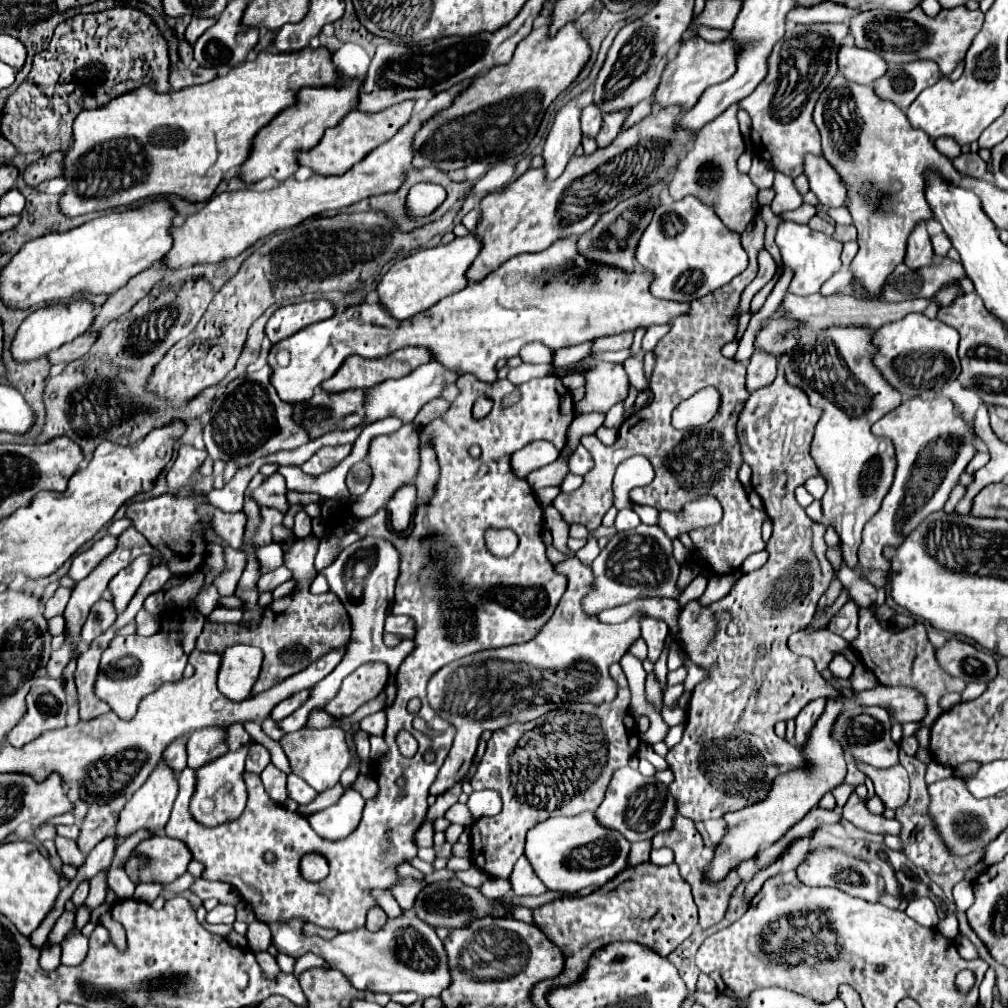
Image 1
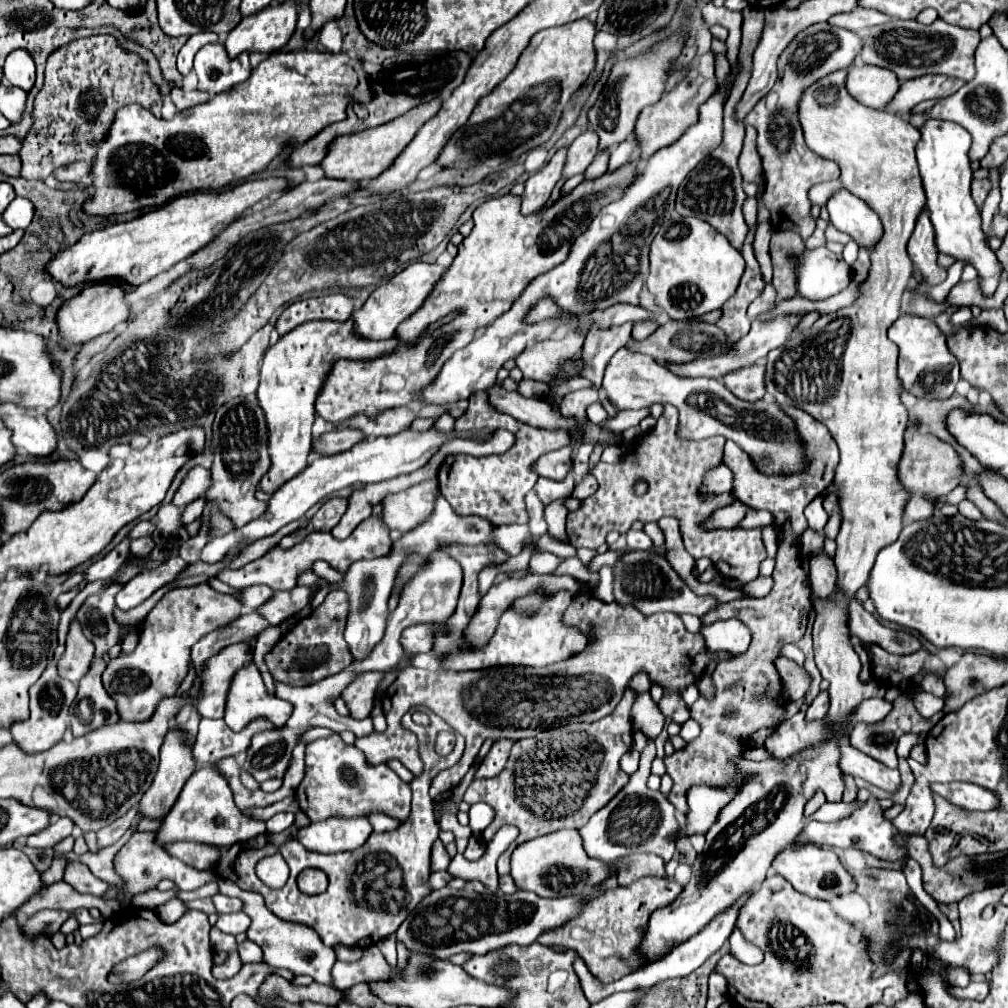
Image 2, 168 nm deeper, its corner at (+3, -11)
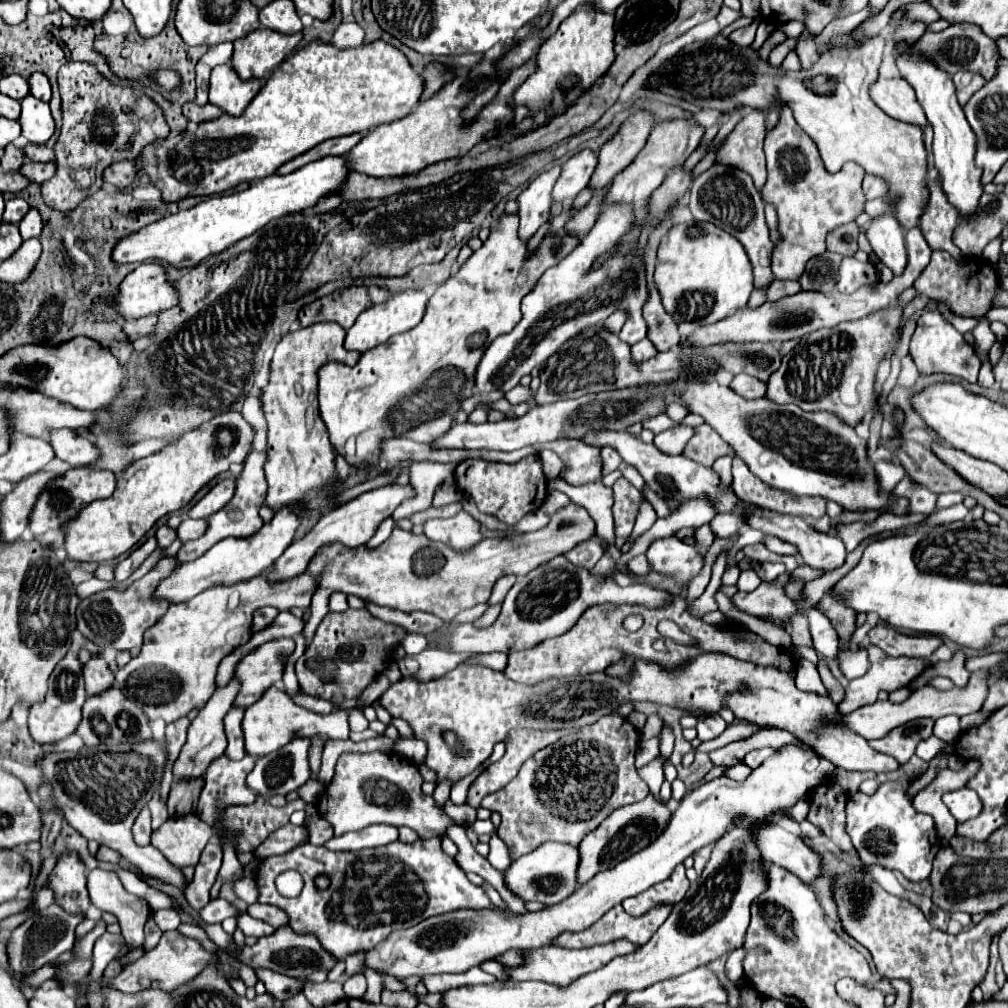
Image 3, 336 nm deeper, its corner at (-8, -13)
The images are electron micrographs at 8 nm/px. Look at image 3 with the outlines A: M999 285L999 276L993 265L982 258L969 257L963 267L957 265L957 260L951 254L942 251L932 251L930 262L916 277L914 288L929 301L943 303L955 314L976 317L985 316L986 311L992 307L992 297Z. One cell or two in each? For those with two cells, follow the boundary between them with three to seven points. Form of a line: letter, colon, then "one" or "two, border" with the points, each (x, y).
A: one

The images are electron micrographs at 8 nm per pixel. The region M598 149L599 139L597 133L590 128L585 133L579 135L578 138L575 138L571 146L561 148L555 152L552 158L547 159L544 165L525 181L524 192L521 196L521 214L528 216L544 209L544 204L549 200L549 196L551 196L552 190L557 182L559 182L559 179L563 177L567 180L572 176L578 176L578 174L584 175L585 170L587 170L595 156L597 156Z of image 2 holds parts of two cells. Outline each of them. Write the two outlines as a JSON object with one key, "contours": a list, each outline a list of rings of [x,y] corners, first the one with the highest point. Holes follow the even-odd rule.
{"contours":[[[[591,128],[575,138],[571,146],[567,147],[567,158],[562,170],[562,177],[567,180],[572,176],[578,176],[578,174],[584,175],[585,170],[597,156],[598,149],[597,133]]],[[[567,147],[561,148],[547,159],[544,165],[525,181],[525,188],[521,196],[520,212],[528,216],[544,209],[553,188],[562,178],[562,170],[567,158]]]]}

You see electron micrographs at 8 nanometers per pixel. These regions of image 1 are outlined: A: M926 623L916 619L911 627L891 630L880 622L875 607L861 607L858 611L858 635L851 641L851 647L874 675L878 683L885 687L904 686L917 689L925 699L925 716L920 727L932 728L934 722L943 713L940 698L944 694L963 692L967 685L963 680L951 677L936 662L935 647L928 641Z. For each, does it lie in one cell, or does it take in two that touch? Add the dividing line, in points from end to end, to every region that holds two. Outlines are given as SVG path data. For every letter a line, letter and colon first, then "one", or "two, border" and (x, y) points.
A: one

